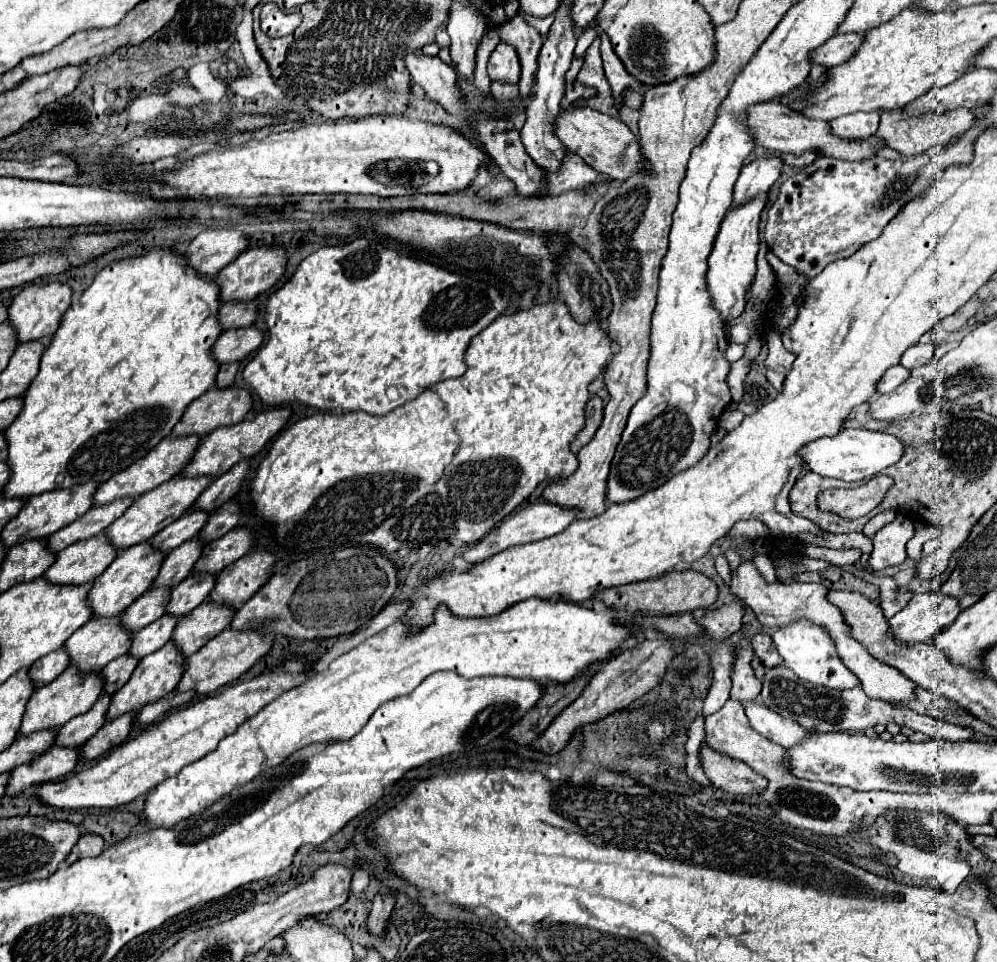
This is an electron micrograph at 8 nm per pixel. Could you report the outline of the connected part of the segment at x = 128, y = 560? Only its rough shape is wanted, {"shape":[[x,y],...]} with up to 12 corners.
{"shape":[[135,544],[93,580],[93,618],[119,616],[159,572],[163,554]]}

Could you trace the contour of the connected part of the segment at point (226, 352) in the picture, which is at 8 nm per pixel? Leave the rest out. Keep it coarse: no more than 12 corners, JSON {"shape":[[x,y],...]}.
{"shape":[[253,326],[225,330],[211,354],[219,364],[241,362],[263,342]]}

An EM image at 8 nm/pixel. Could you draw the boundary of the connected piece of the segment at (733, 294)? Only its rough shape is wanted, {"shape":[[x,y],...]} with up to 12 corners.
{"shape":[[767,192],[727,212],[707,284],[723,320],[743,314]]}

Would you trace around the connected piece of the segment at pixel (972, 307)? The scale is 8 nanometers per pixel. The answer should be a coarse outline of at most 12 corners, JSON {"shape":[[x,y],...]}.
{"shape":[[971,298],[955,314],[941,320],[941,328],[947,332],[961,330],[967,320],[981,306]]}

